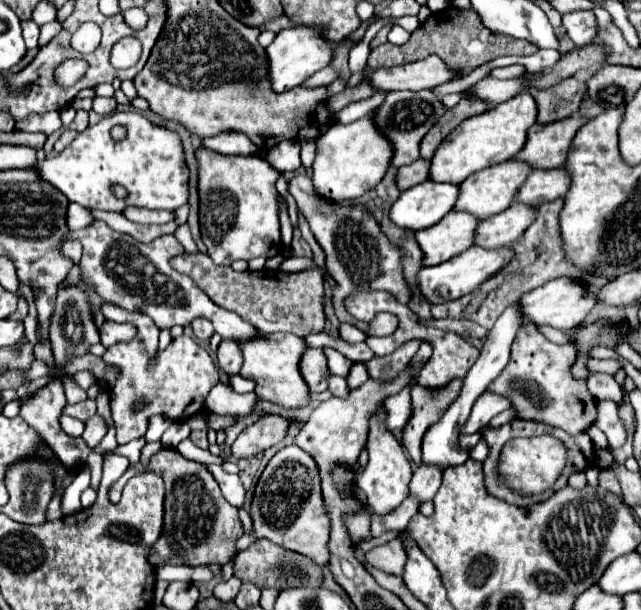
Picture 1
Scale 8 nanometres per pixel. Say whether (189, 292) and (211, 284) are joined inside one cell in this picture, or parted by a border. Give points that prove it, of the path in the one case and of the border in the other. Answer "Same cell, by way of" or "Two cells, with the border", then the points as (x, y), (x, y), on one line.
Two cells, with the border (175, 269), (176, 272), (190, 277), (201, 288), (201, 291), (204, 291), (209, 296), (209, 299), (215, 305), (225, 309)

